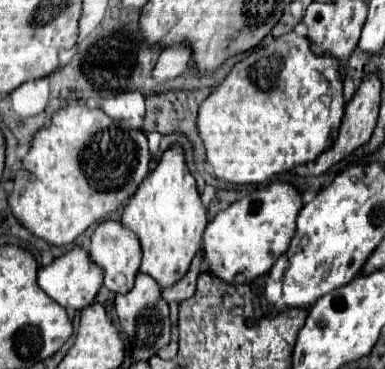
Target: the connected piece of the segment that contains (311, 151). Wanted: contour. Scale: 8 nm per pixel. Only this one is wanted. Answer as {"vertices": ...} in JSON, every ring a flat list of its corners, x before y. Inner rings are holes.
{"vertices":[[288,32,276,38,266,48,252,50,240,60,224,82,200,104,198,110,198,134,206,150,208,172,226,184,264,184,272,176,280,176,294,166,308,164,328,150,334,140,344,114,342,76,336,60,328,56,316,56,310,52,308,40,296,32]]}

